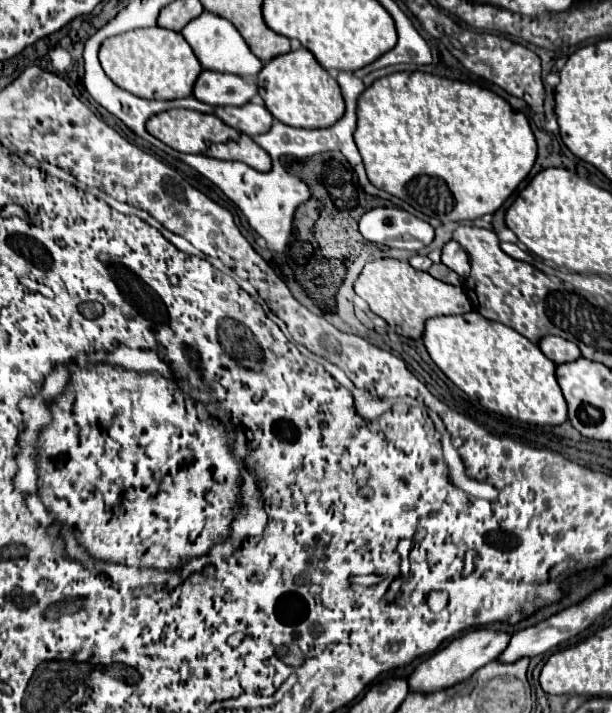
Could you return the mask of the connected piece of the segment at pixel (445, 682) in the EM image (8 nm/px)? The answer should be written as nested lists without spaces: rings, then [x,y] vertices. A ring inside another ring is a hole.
[[[469,630],[467,634],[455,638],[449,646],[445,646],[443,650],[435,652],[433,656],[429,656],[427,660],[423,660],[415,672],[409,676],[407,684],[409,684],[409,692],[439,692],[443,688],[451,688],[463,680],[467,680],[475,670],[479,670],[481,666],[489,664],[491,660],[495,660],[501,650],[505,650],[505,646],[509,644],[509,634],[505,632],[493,632],[493,630]]]

